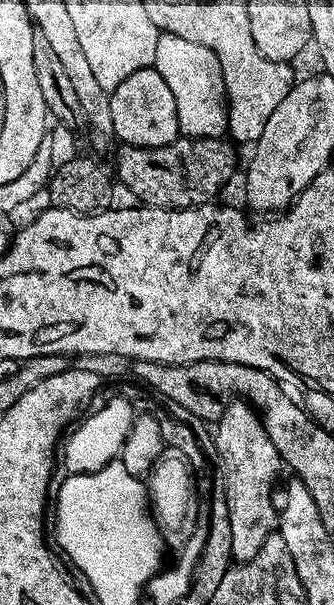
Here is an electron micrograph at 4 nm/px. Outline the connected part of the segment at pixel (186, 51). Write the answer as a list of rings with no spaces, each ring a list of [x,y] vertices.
[[[162,35],[156,45],[156,61],[160,77],[168,81],[172,97],[176,97],[176,117],[178,130],[191,139],[217,139],[227,134],[226,126],[226,86],[216,61],[216,53],[196,41],[184,41],[184,37]]]

